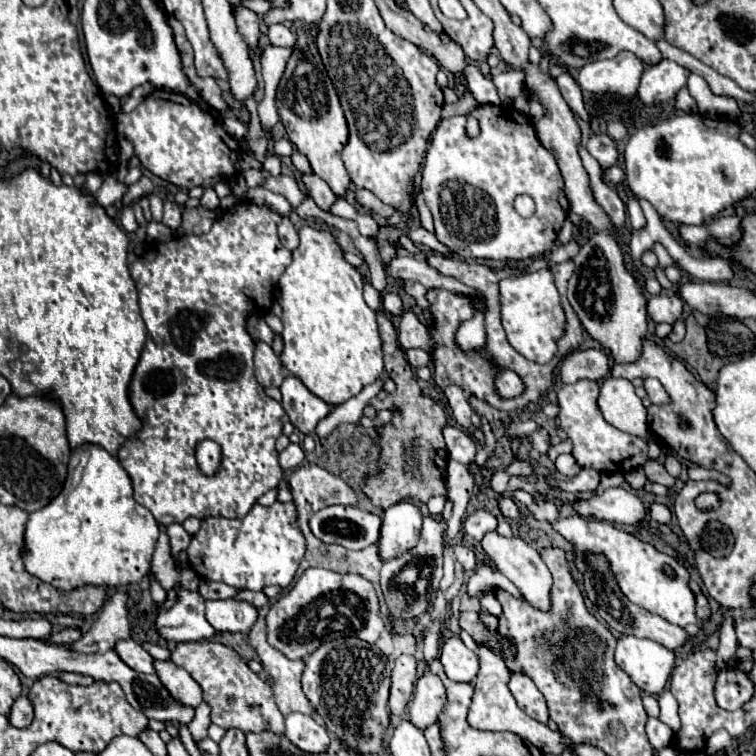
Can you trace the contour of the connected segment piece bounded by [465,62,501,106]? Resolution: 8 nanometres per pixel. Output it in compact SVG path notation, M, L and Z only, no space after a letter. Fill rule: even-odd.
M467 62L465 66L465 80L467 80L467 86L469 90L473 92L475 100L480 105L493 104L499 106L501 104L497 90L493 86L493 82L485 76L481 76L479 68L471 62Z

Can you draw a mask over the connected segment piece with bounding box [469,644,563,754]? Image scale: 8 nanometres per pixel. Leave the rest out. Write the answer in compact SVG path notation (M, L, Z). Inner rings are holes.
M479 644L479 672L475 678L475 694L473 694L473 702L469 708L469 724L473 728L489 730L489 732L507 730L507 732L513 732L513 734L529 740L543 754L549 754L549 752L561 754L563 742L561 742L559 732L551 732L547 726L535 722L517 706L517 702L509 690L509 678L511 678L511 674L509 674L509 668L505 666L503 658L499 654L495 654L493 650L489 650L487 646Z

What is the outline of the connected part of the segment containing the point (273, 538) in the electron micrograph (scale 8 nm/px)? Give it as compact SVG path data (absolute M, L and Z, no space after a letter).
M275 502L273 506L259 506L245 518L207 518L201 530L192 536L187 548L191 568L207 578L225 582L237 590L263 590L263 586L287 586L295 578L299 560L305 552L305 540L295 528L293 504Z

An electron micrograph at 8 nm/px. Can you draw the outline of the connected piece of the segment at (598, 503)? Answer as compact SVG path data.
M609 488L603 494L593 494L591 498L579 498L571 502L571 508L585 518L593 516L597 520L629 524L629 526L645 518L643 502L625 488Z

